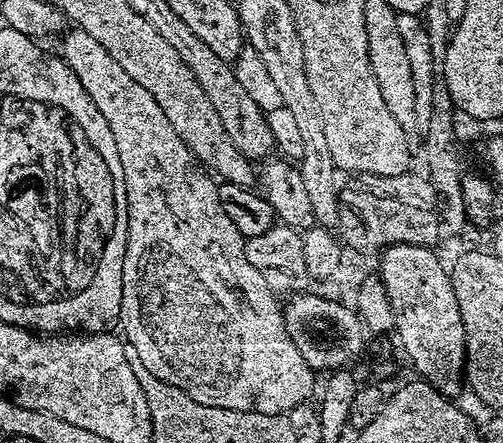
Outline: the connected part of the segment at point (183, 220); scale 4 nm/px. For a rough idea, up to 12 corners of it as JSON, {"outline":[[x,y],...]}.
{"outline":[[88,31],[112,127],[120,329],[208,407],[316,393],[275,290],[160,103]]}

